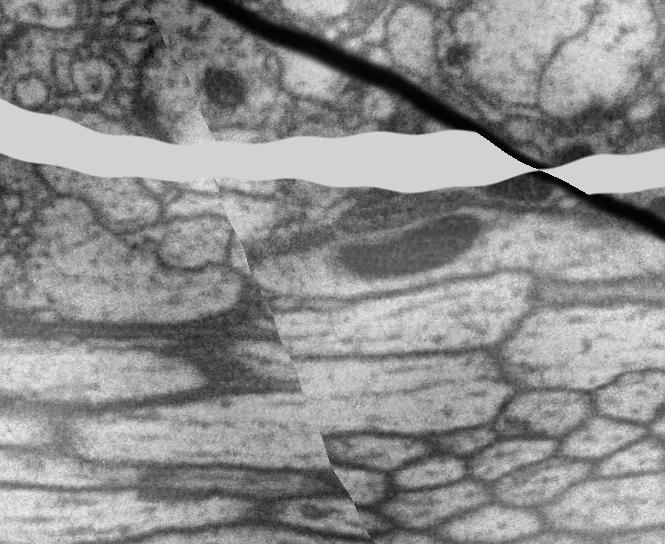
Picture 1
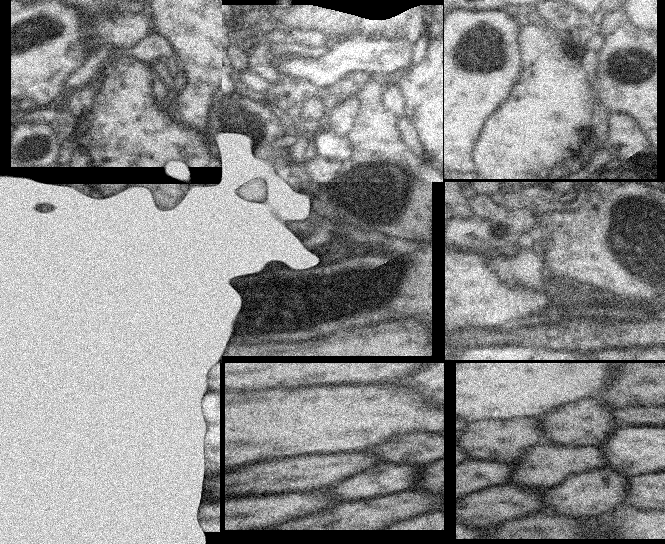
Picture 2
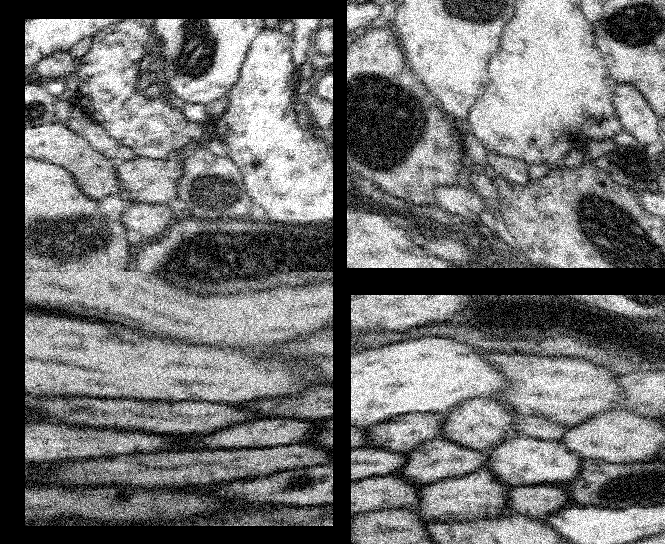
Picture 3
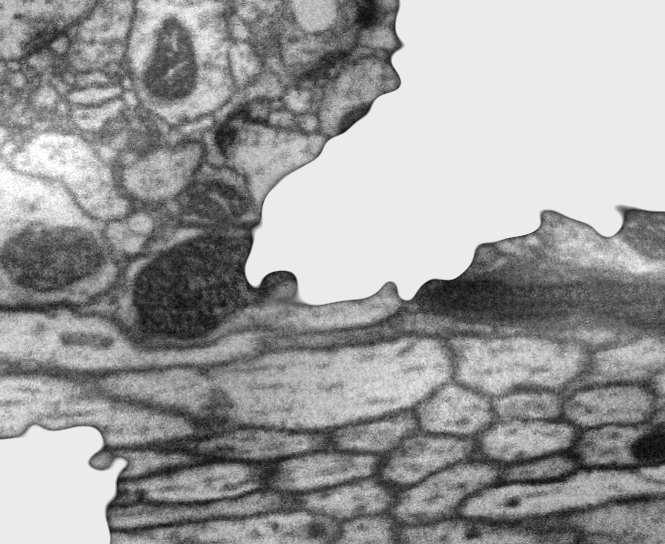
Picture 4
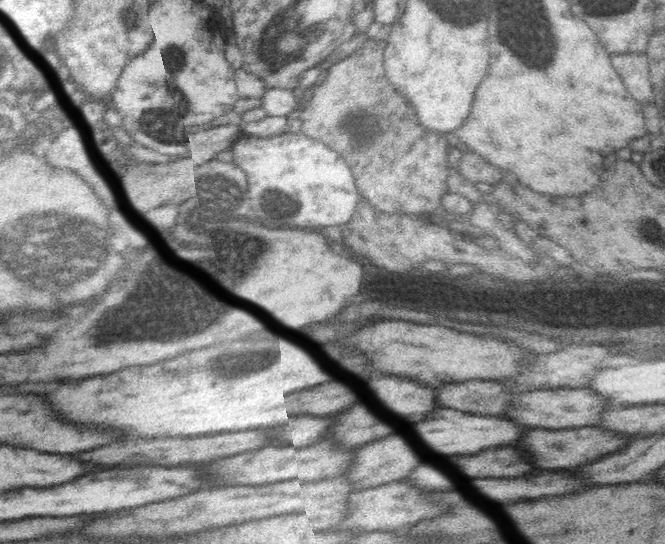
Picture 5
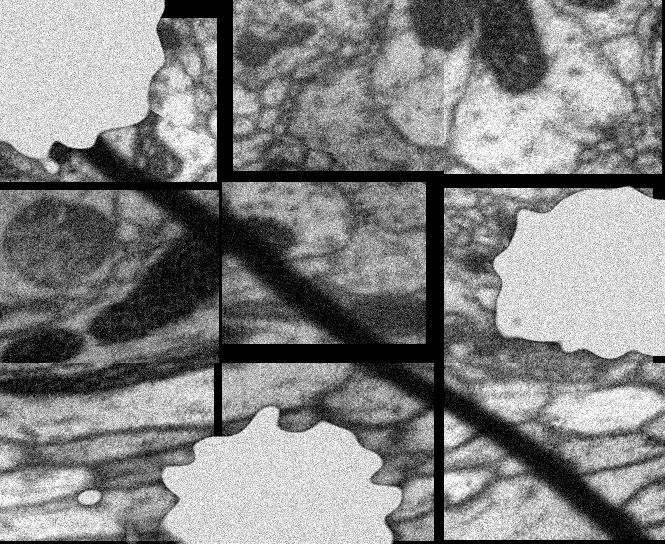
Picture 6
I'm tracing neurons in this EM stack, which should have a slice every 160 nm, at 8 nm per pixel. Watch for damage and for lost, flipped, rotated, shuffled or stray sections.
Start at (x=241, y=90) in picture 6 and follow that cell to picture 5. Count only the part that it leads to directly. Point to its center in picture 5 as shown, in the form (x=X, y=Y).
(x=279, y=103)

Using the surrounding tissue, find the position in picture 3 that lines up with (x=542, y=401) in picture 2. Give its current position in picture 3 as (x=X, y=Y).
(x=494, y=402)

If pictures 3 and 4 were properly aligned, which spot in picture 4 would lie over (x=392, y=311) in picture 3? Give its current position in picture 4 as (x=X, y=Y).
(x=387, y=300)

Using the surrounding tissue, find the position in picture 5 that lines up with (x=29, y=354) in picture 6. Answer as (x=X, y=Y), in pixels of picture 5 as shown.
(x=22, y=357)

